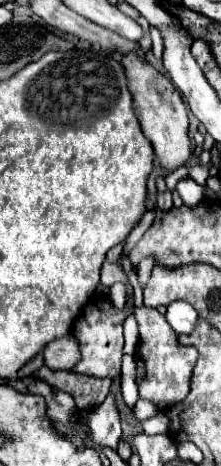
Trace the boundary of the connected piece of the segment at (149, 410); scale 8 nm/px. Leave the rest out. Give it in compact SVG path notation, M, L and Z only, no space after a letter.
M139 397L137 399L137 403L135 403L135 407L131 409L133 411L133 415L135 415L135 419L137 419L137 423L141 425L145 419L149 419L149 417L153 417L153 415L157 415L161 409L153 403L153 401L149 401L149 399L143 399L143 397Z

